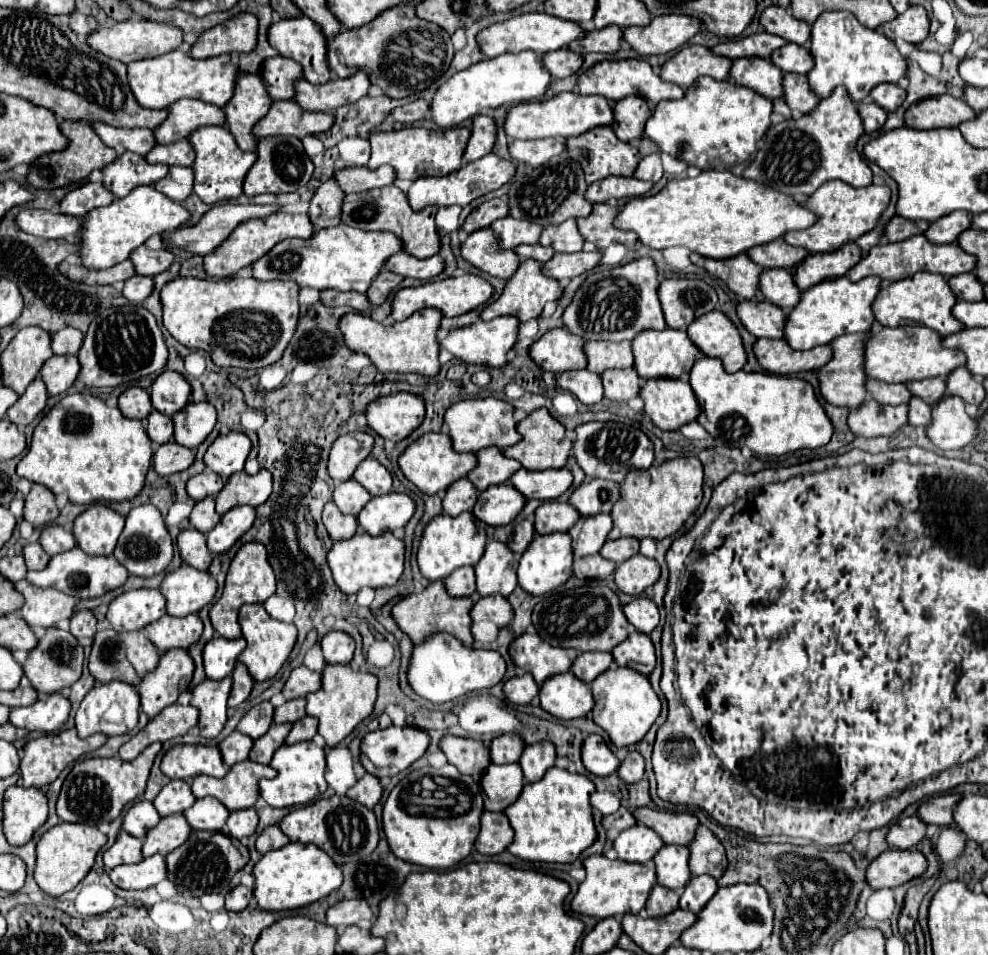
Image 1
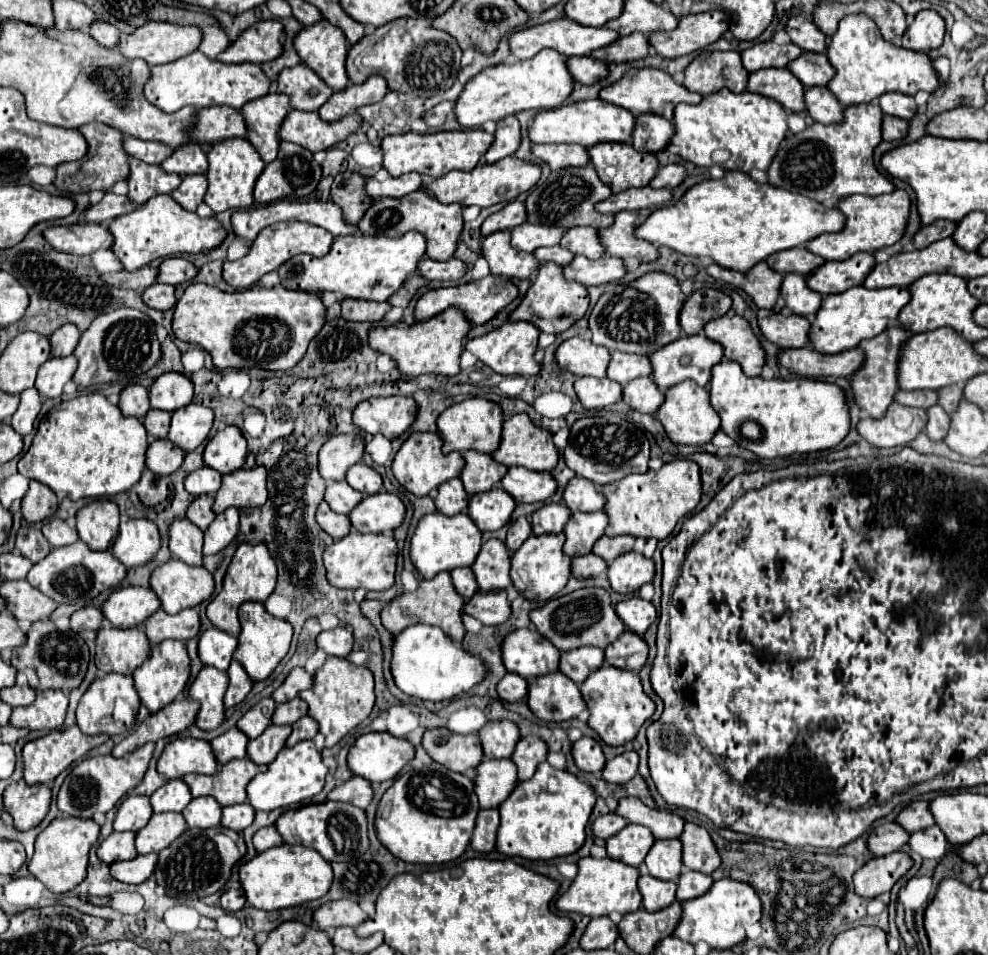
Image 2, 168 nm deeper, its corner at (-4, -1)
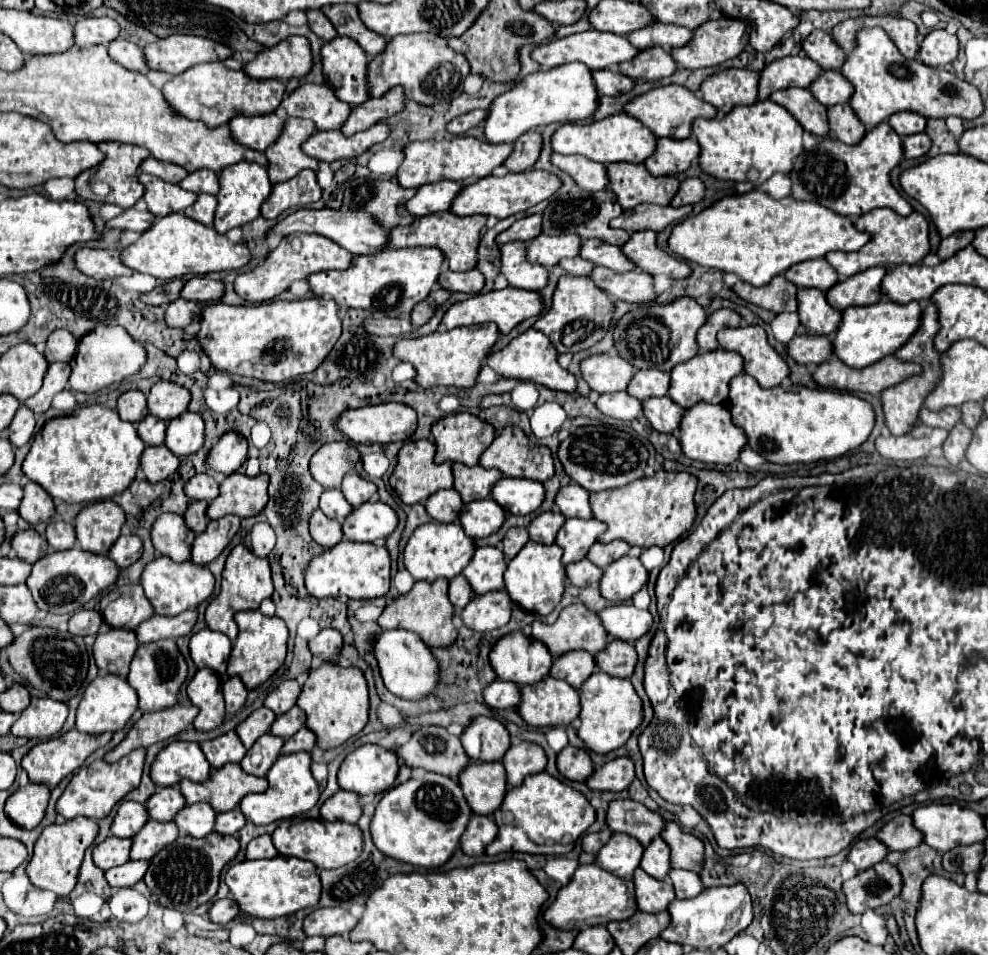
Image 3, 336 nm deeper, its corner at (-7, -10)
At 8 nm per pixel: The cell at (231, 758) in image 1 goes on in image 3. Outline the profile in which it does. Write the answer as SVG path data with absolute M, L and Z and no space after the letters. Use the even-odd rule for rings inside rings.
M229 730L213 740L205 740L199 744L211 768L221 768L227 762L241 762L247 748L241 744L235 730Z

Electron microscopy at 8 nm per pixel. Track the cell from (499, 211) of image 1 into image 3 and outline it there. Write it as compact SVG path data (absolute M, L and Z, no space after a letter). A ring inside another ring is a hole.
M533 214L533 216L517 220L509 230L505 230L497 236L497 244L503 246L505 242L515 242L515 240L529 242L529 240L537 238L537 234L541 234L541 214Z

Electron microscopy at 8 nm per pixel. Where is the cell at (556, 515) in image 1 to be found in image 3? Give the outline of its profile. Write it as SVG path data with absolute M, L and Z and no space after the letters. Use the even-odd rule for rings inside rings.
M543 512L539 516L535 516L527 528L529 538L533 542L541 542L541 544L553 544L555 536L559 532L559 528L563 526L565 516L559 512Z

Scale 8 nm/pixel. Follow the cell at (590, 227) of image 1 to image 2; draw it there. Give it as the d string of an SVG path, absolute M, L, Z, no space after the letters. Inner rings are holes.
M622 211L614 217L614 225L600 229L600 241L608 255L620 257L620 259L642 259L652 261L658 257L658 249L650 245L648 241L640 241L634 237L634 229L640 225L640 219L636 213Z

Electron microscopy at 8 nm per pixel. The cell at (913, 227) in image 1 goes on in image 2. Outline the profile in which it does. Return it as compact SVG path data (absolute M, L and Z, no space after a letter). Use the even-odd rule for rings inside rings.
M934 221L926 227L920 227L920 231L914 235L912 243L914 243L916 249L924 249L924 247L928 247L930 243L934 243L938 239L950 237L954 233L954 229L956 229L954 221Z

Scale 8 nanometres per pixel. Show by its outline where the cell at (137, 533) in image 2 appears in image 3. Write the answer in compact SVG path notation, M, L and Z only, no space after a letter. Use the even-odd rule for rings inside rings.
M119 536L117 542L109 550L109 558L117 564L117 568L127 568L135 564L141 556L141 540L137 536Z

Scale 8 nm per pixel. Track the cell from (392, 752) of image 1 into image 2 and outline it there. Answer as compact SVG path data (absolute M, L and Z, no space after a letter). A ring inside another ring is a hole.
M366 733L356 739L348 755L348 767L354 775L362 775L370 783L396 779L406 763L416 755L408 739L384 733Z

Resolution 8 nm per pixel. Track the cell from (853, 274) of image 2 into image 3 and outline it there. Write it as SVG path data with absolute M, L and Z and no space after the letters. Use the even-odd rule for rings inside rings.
M875 266L861 274L855 274L853 278L847 278L835 284L827 292L827 302L837 310L845 310L849 306L877 304L883 298L881 280L885 278L885 274L887 274L887 268L883 266Z

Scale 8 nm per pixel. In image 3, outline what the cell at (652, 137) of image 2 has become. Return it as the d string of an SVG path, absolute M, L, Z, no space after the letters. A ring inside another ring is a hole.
M691 136L687 140L671 140L671 138L659 138L657 142L657 154L653 154L645 166L655 176L675 176L685 172L695 158L699 158L699 144Z

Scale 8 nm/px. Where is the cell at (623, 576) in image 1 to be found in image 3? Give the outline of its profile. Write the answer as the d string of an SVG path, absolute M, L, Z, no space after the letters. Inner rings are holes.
M623 556L603 570L603 576L599 580L599 592L609 602L617 604L629 600L635 592L639 592L647 584L647 576L649 574L639 558Z

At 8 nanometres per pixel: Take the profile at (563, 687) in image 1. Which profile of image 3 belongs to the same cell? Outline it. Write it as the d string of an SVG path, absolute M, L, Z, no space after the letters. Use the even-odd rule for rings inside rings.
M543 678L533 686L521 686L519 716L531 726L561 726L571 724L579 716L579 694L559 678Z

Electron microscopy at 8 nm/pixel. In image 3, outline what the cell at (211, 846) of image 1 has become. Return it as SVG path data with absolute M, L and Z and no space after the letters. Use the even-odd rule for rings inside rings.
M209 832L205 838L179 836L173 844L165 846L153 856L143 880L147 888L159 898L161 906L179 912L183 912L183 904L189 908L197 908L217 894L219 872L237 852L239 852L237 836L223 836L217 832Z

